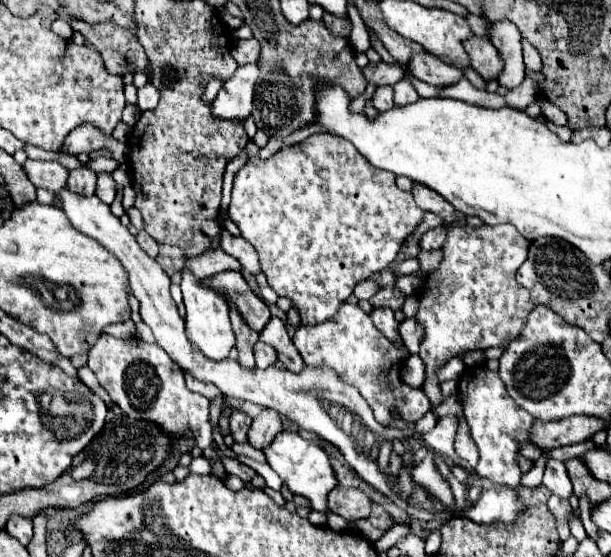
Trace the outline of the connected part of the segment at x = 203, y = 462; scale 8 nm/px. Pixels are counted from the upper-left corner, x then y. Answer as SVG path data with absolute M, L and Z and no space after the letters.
M204 456L194 458L194 460L190 462L188 470L190 470L192 474L210 474L210 462L208 462Z

